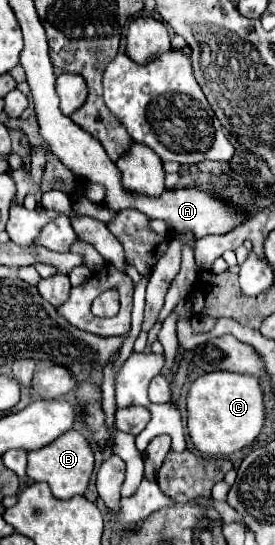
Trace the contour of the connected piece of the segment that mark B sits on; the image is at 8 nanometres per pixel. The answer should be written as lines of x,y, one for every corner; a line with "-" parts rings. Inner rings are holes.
68,430
66,434
50,442
50,446
44,446
28,454
28,468
26,468
28,478
32,482
48,482
52,494
62,500
72,498
76,494
84,494
92,472
94,472
94,450
88,444
88,440
76,430

